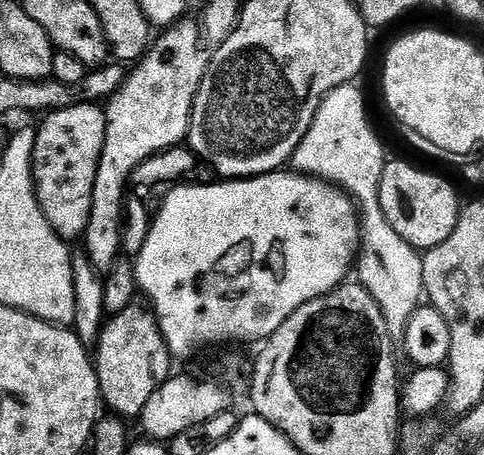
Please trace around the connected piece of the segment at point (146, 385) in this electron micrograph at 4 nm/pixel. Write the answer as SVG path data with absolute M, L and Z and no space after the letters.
M134 302L126 310L115 313L100 329L98 335L100 345L94 348L96 372L100 375L100 395L104 403L120 418L128 416L143 417L146 406L156 399L156 392L161 384L167 383L173 375L174 357L164 335L160 323L156 321L156 313L151 307Z

